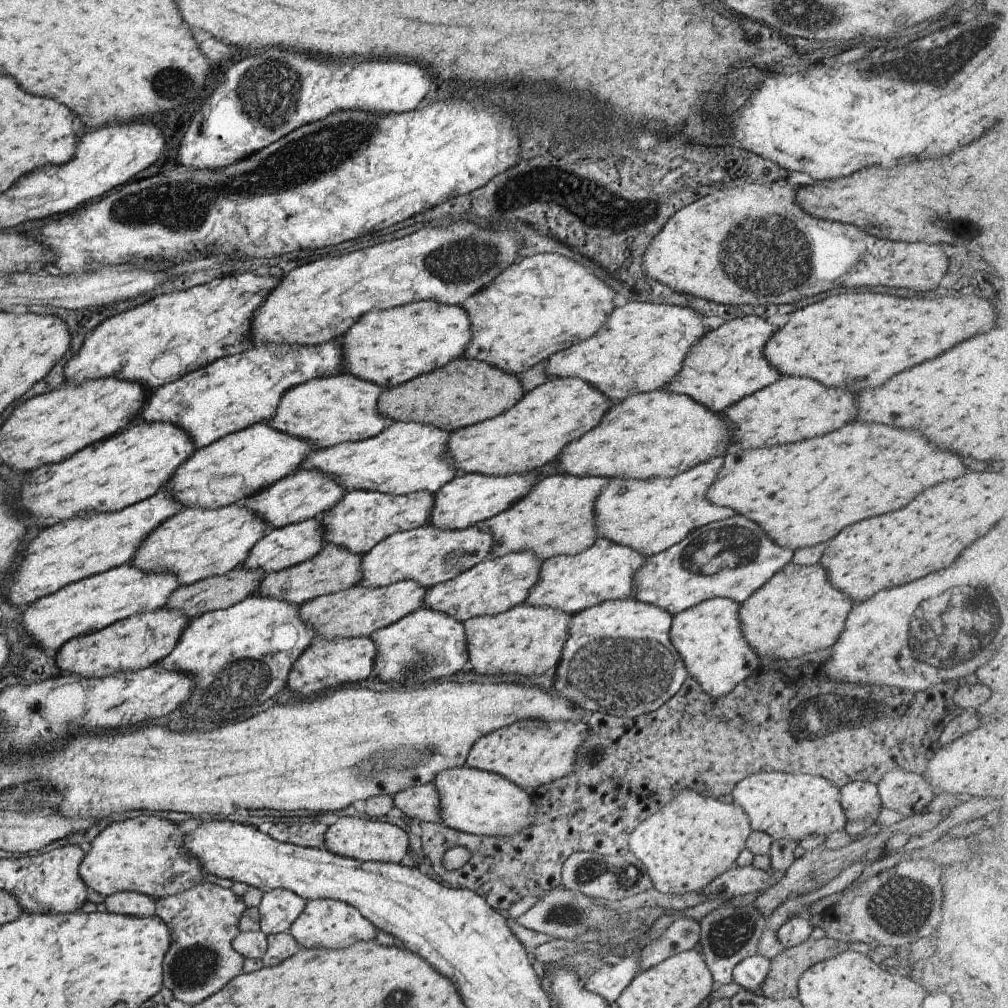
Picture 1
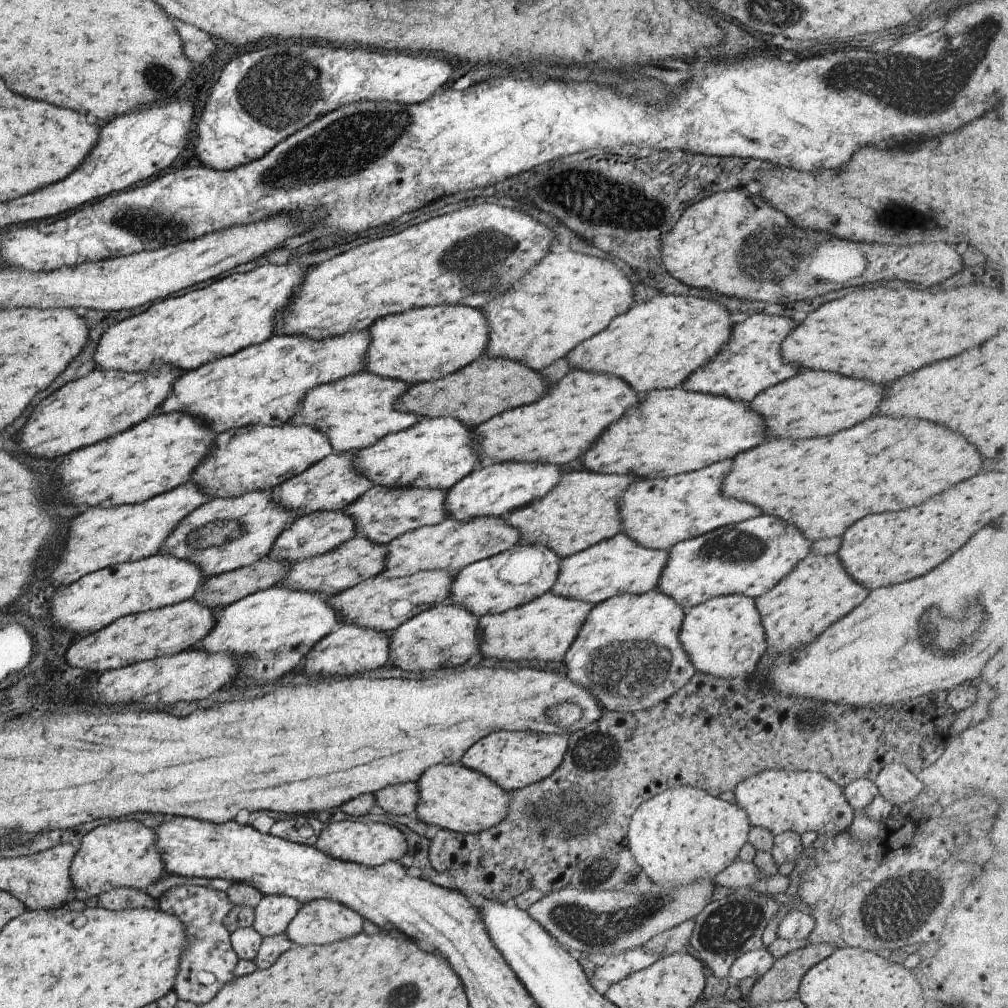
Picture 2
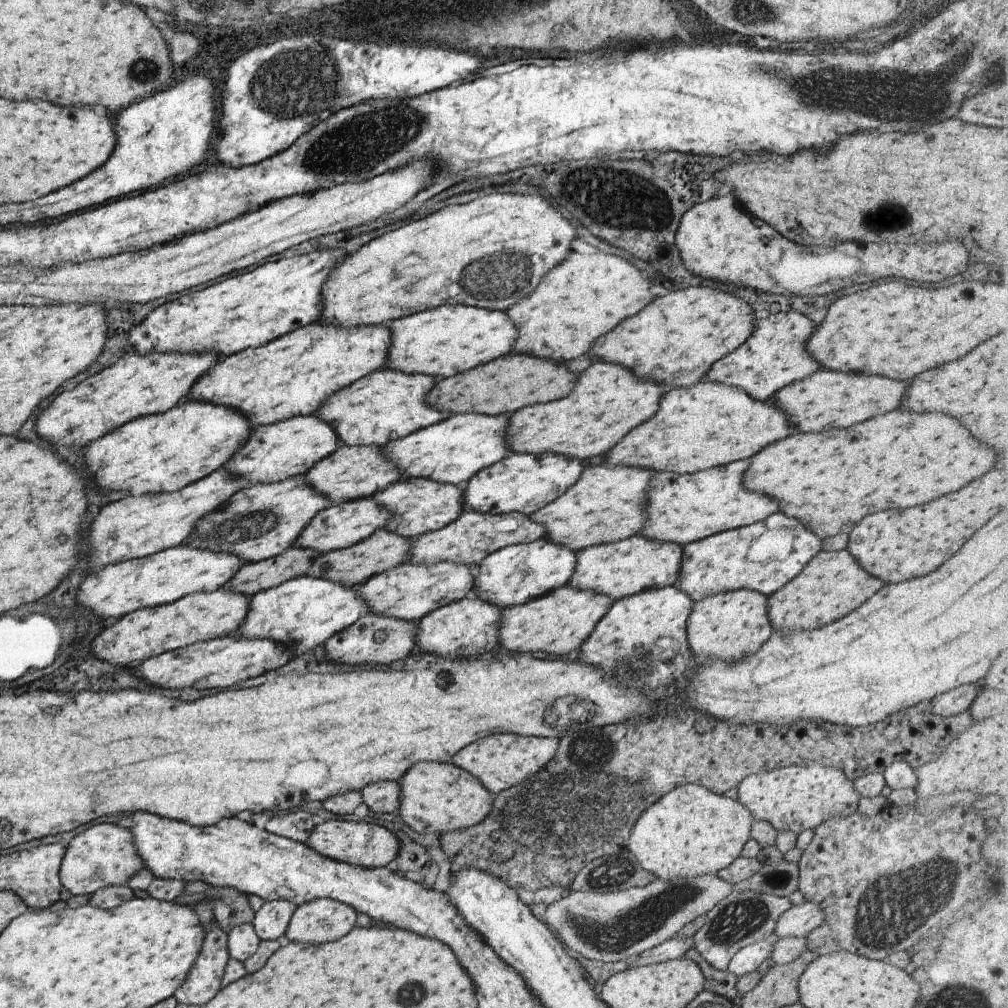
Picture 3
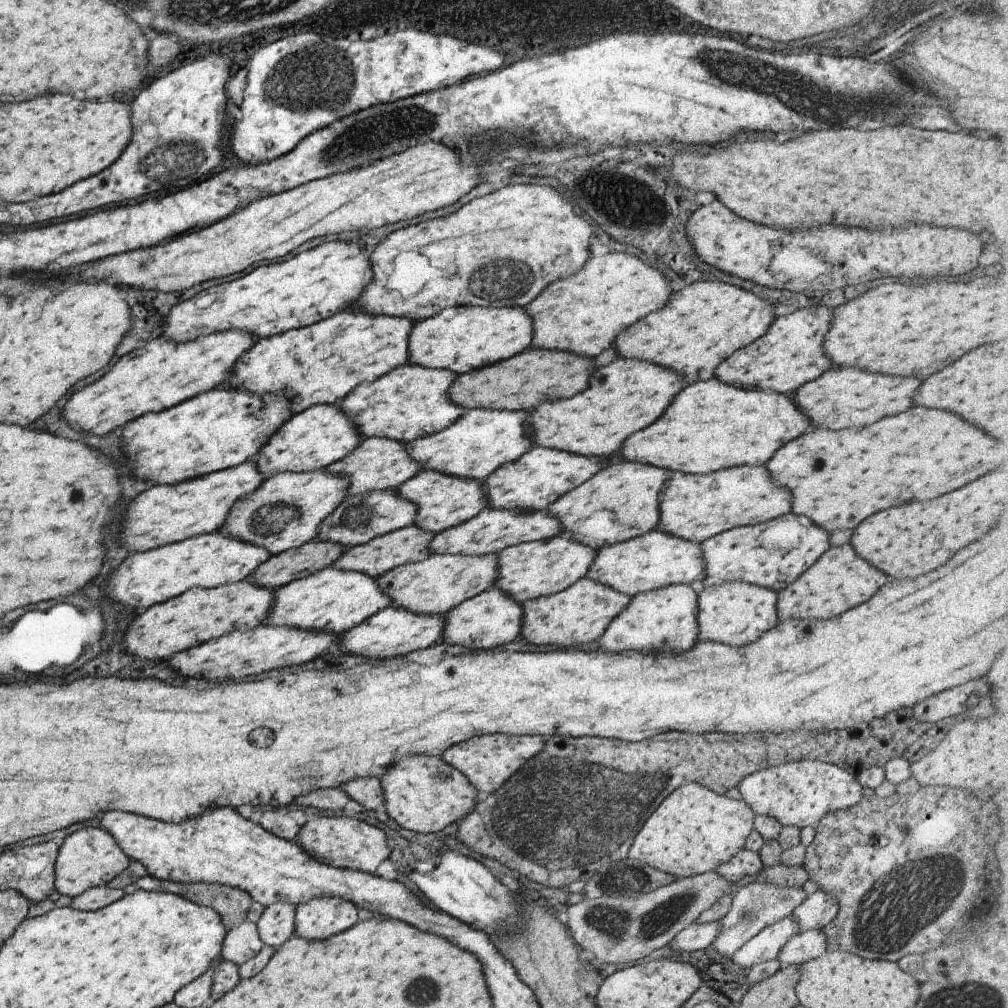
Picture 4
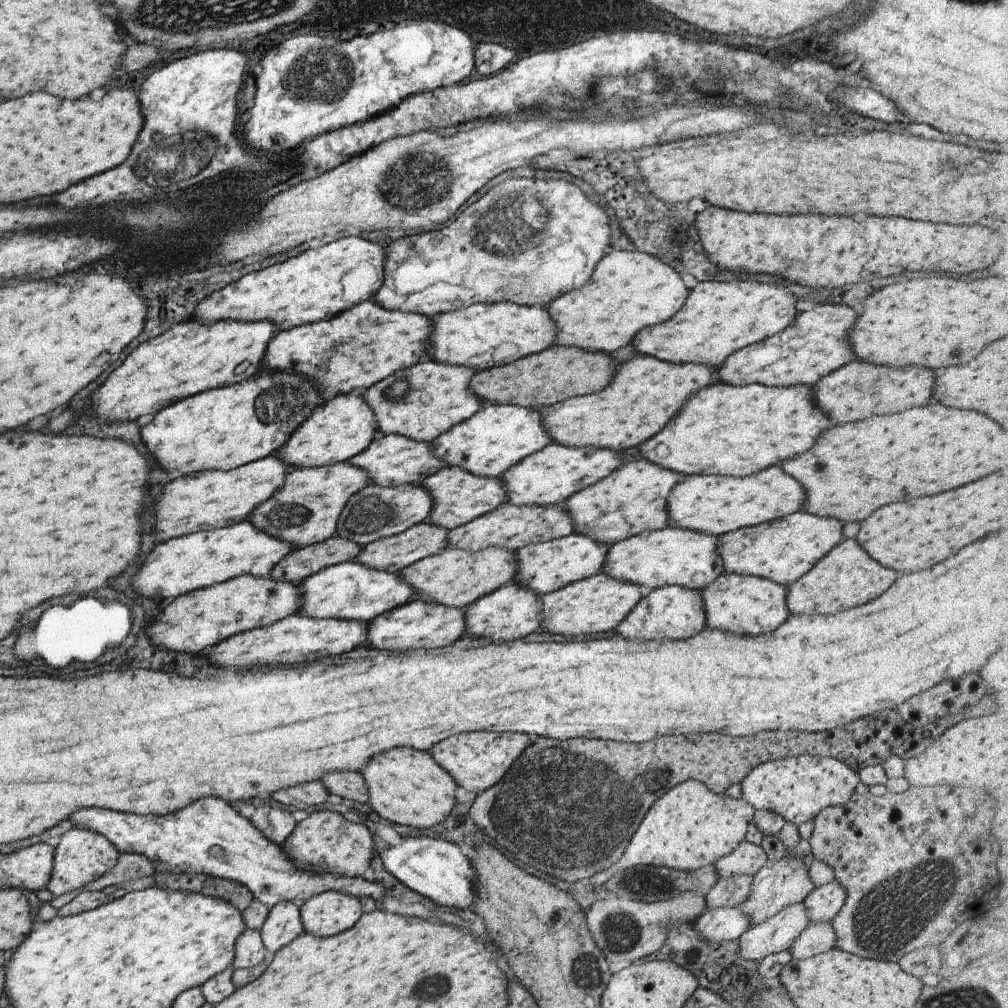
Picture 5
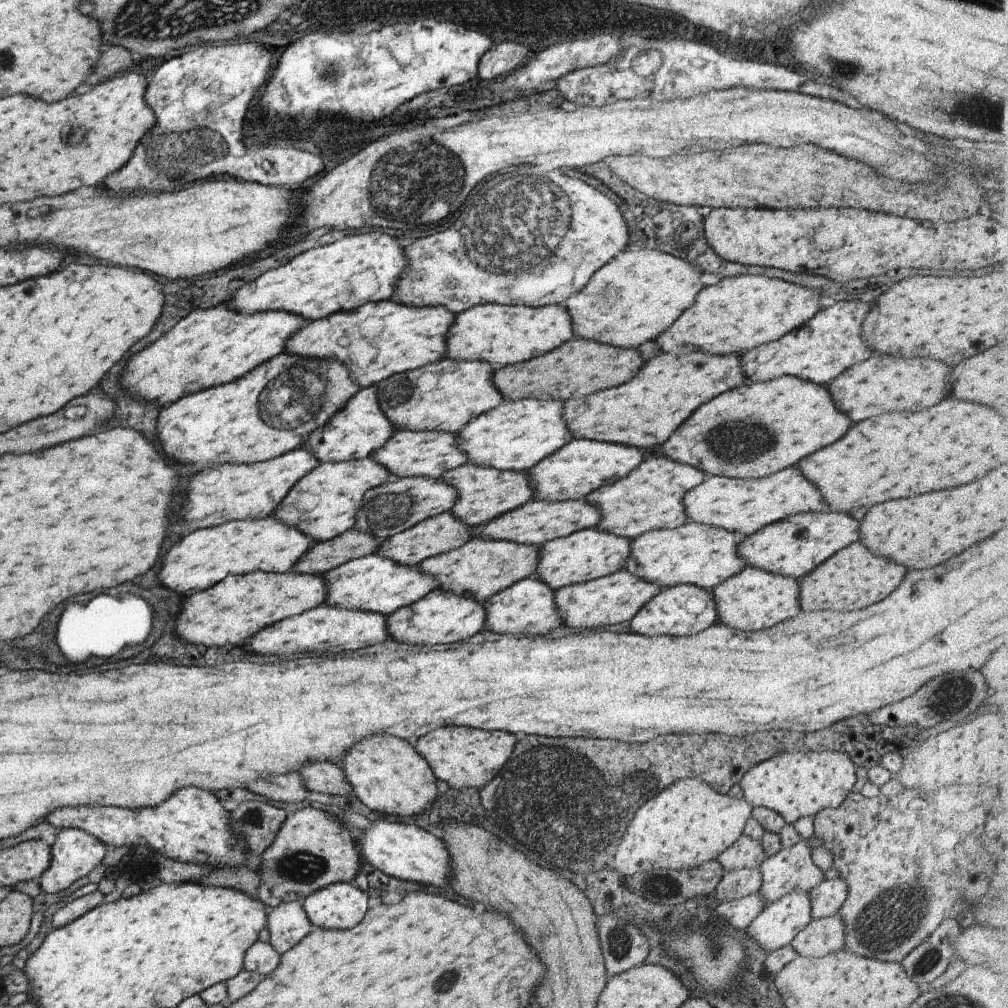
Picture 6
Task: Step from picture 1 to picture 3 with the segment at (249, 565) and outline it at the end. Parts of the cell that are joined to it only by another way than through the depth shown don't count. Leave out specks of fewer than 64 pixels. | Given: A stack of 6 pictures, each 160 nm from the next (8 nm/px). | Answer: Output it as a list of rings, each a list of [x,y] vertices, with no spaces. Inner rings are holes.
[[[372,497],[345,501],[317,511],[313,518],[299,531],[291,547],[311,549],[323,554],[332,550],[344,549],[367,538],[375,529],[385,528],[384,522],[391,517],[386,509],[377,506]]]

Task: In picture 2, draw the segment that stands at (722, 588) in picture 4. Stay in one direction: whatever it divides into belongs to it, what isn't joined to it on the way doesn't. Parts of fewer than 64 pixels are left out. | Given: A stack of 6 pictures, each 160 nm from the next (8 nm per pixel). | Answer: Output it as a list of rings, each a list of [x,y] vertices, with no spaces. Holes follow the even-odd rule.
[[[742,594],[716,596],[685,610],[678,639],[694,670],[711,674],[713,678],[752,676],[760,656],[768,650],[764,630],[755,610],[754,599]]]

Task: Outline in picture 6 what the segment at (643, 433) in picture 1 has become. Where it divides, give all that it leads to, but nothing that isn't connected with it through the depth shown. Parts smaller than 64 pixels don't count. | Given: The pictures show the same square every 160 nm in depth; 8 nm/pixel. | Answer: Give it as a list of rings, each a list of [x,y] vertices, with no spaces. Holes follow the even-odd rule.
[[[779,377],[767,382],[741,384],[699,405],[660,444],[660,450],[668,459],[696,468],[705,475],[758,479],[795,466],[799,458],[841,438],[847,428],[849,418],[835,410],[824,385],[797,377]]]

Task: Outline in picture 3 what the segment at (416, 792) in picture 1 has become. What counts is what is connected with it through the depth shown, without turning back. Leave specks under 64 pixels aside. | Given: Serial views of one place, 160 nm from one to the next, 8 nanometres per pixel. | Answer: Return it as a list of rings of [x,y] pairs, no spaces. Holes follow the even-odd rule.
[[[375,782],[359,792],[369,810],[380,813],[397,812],[400,801],[400,784],[395,782]]]

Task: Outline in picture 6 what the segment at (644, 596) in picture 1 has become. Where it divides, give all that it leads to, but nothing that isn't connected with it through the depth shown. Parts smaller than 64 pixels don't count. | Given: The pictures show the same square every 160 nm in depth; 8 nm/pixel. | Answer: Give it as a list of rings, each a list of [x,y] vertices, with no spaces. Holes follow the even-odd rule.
[[[829,510],[826,513],[807,511],[789,515],[743,537],[736,546],[737,556],[744,561],[745,566],[798,580],[834,552],[857,540],[859,524],[849,516]]]

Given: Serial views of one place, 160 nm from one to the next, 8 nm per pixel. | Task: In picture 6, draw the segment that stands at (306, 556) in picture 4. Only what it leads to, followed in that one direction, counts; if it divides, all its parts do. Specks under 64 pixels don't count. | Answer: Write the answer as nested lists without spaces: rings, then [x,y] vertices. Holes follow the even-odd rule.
[[[349,529],[309,547],[291,567],[295,573],[322,575],[333,567],[373,554],[382,540]]]

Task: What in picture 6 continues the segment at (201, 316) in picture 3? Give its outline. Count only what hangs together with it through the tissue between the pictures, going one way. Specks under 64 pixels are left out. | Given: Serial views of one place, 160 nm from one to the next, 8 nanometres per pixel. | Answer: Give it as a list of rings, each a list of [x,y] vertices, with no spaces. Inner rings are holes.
[[[369,232],[345,235],[330,244],[309,249],[281,266],[267,269],[251,282],[245,282],[232,294],[227,305],[232,311],[241,314],[283,311],[304,318],[308,322],[341,311],[353,310],[366,302],[387,300],[393,296],[396,280],[400,278],[400,272],[406,265],[402,248],[395,244],[395,239],[387,234]]]

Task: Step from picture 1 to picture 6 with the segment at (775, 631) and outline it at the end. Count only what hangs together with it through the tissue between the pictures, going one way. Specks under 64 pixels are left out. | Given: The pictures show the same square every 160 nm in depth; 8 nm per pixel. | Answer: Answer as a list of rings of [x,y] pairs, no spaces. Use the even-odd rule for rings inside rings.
[[[859,542],[834,552],[809,574],[798,579],[799,604],[803,610],[859,610],[885,598],[903,578],[905,568],[871,554]]]

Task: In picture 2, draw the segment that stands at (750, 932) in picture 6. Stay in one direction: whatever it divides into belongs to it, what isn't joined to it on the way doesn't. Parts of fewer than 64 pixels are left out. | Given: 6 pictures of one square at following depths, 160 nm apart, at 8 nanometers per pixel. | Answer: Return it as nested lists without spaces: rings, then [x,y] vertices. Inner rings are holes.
[[[763,946],[760,949],[755,949],[745,954],[739,955],[729,967],[728,977],[731,982],[735,983],[743,978],[758,979],[774,961],[769,951]]]

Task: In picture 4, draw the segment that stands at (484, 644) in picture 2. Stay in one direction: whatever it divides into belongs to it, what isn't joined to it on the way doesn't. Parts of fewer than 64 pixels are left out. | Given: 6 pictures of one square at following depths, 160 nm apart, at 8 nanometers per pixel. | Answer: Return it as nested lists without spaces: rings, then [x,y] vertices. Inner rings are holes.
[[[587,578],[579,579],[565,590],[520,603],[522,615],[519,638],[533,644],[561,648],[593,642],[597,636],[601,636],[609,621],[627,606],[629,599],[629,595],[621,594],[604,584]]]

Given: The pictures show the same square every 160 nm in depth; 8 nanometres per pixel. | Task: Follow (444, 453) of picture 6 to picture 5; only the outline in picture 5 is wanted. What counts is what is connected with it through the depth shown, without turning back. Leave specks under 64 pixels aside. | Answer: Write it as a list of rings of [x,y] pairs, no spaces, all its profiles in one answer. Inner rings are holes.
[[[379,435],[367,445],[359,454],[346,460],[352,467],[360,468],[366,472],[367,482],[382,487],[395,486],[400,484],[419,484],[420,480],[433,474],[443,466],[447,466],[441,458],[433,456],[428,444],[423,441],[398,435]]]

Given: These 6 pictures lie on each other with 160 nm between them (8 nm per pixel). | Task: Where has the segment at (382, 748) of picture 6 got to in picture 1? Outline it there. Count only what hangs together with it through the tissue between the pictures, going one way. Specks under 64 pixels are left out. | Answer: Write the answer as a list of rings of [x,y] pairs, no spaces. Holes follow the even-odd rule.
[[[463,764],[437,775],[433,782],[438,790],[441,824],[474,835],[511,837],[521,834],[536,819],[530,794],[501,775],[474,769]]]

